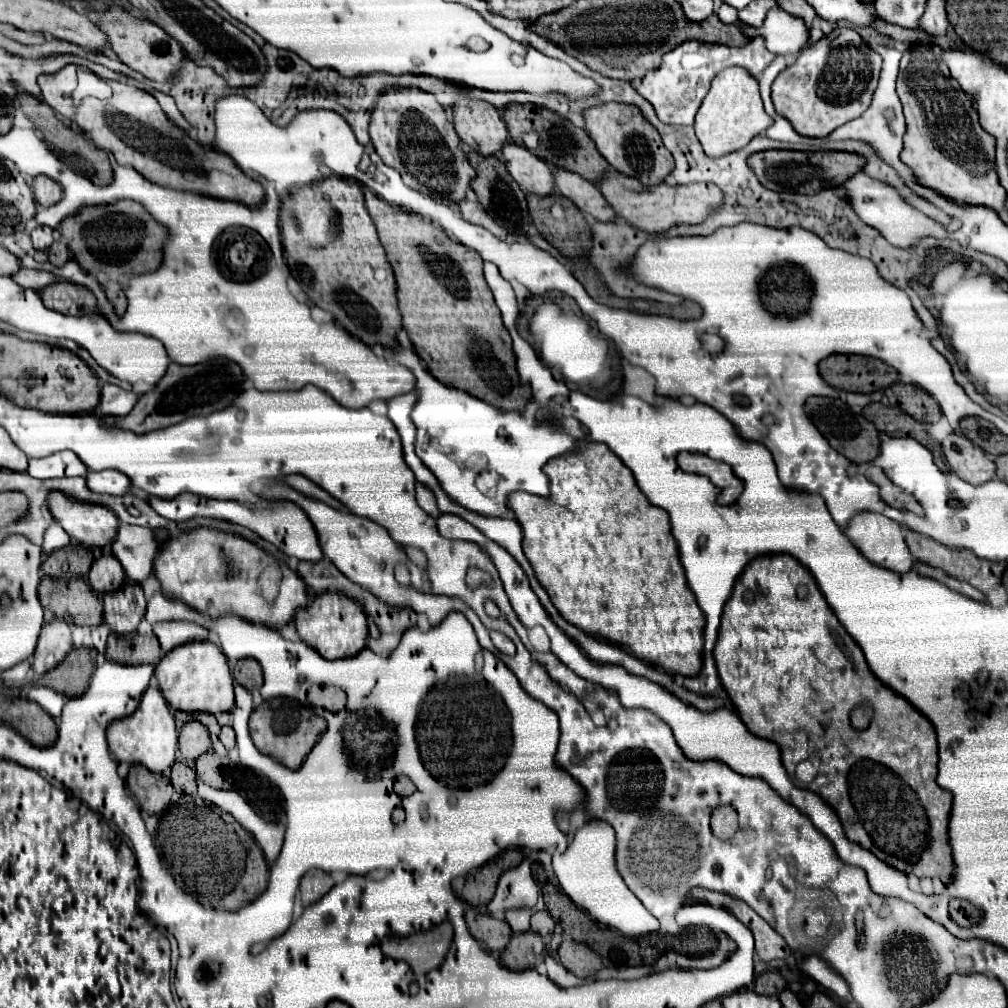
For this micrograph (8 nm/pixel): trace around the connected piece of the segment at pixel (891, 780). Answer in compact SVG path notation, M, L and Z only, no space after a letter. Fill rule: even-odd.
M768 555L754 559L736 581L734 593L724 607L726 615L722 615L722 623L726 631L742 631L744 623L740 621L740 611L746 611L744 631L748 631L748 641L742 635L736 635L736 655L730 659L730 655L726 657L716 653L716 661L720 663L722 685L734 701L746 727L754 735L778 743L782 751L782 765L790 777L794 775L796 765L804 761L798 759L798 755L812 755L818 749L822 765L818 769L818 777L814 783L806 785L806 789L820 795L836 811L846 837L860 843L900 873L916 875L920 879L938 877L944 885L948 885L954 875L948 841L952 793L940 789L936 783L938 745L932 723L904 697L898 697L892 689L874 679L862 659L860 647L856 647L854 639L836 619L810 571L794 557ZM860 707L872 711L870 721L862 729L852 723L852 715Z

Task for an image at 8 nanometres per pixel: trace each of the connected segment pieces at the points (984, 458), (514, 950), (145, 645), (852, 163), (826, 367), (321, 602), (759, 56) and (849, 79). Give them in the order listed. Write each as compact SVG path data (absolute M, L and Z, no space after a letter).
M948 437L942 441L946 461L954 475L970 485L982 485L996 477L994 461L966 437Z
M526 931L526 933L518 933L510 939L508 947L504 949L500 961L506 969L530 969L536 965L538 961L538 955L534 953L534 943L540 941L540 937L532 931Z
M110 633L106 659L122 665L144 665L144 663L158 663L162 659L162 649L158 639L152 635L136 635L124 637Z
M760 151L750 155L750 169L758 181L778 193L818 193L826 187L840 187L848 177L862 171L864 159L842 151Z
M832 355L820 363L820 375L824 381L836 389L844 391L854 391L854 393L874 393L880 389L886 389L898 381L898 371L890 365L886 365L880 359L868 359L868 369L866 369L866 359L860 355Z
M342 593L318 595L316 601L308 605L304 611L298 609L294 617L294 625L298 629L300 639L310 647L314 647L324 659L330 661L358 655L358 651L366 647L366 639L368 639L368 623L362 605Z
M756 37L754 41L746 43L740 49L688 39L686 43L678 45L674 51L668 51L666 55L662 55L660 67L648 71L640 81L636 81L634 89L654 105L660 121L668 125L692 125L694 115L702 99L706 97L714 75L718 75L726 67L744 67L750 75L754 75L754 79L760 79L760 75L772 61L774 61L774 55L766 51L762 37Z
M820 39L804 49L798 61L784 69L772 83L772 103L778 115L786 117L802 137L828 137L836 127L860 117L878 85L882 59L866 45L834 47Z

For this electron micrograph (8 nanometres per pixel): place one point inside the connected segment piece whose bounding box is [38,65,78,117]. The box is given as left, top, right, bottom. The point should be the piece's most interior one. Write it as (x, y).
(54, 88)

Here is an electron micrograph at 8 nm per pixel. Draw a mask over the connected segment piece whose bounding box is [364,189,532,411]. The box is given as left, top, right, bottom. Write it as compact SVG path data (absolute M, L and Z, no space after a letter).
M368 189L366 195L366 207L368 213L378 229L380 241L388 253L388 261L396 273L398 283L398 303L400 313L404 321L404 329L422 361L426 363L428 371L444 385L458 387L460 391L466 391L468 395L474 395L476 399L482 399L486 403L496 403L500 397L500 409L502 411L518 411L524 409L524 405L532 399L532 391L528 385L520 383L518 371L516 371L516 357L512 351L512 339L508 329L502 325L500 311L492 299L492 293L488 291L488 285L482 275L482 259L476 251L454 243L446 237L446 233L438 227L434 227L430 221L424 221L418 215L406 213Z

